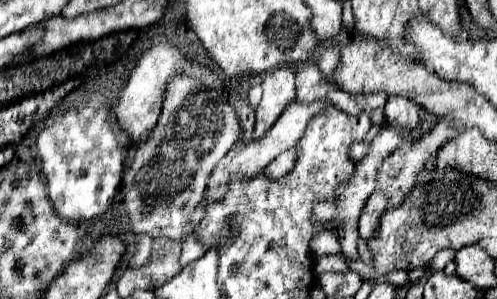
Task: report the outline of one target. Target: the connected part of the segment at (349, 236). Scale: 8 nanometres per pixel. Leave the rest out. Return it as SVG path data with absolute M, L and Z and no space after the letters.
M386 126L380 130L380 134L372 140L370 148L368 148L368 154L356 164L356 172L352 174L352 180L348 180L348 184L344 184L344 188L338 188L334 198L328 198L328 200L316 200L314 208L312 208L312 224L324 224L328 226L330 230L336 230L338 232L338 240L340 240L340 248L342 248L342 256L346 258L356 258L358 256L358 250L356 250L356 242L358 242L358 216L370 196L370 190L372 186L376 186L376 174L378 174L378 168L382 166L384 158L388 158L388 154L396 148L396 138L398 142L404 142L410 138L410 134L404 134L404 132L398 132L396 128L392 126Z

